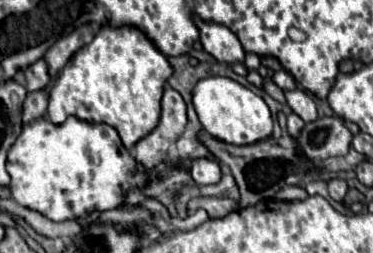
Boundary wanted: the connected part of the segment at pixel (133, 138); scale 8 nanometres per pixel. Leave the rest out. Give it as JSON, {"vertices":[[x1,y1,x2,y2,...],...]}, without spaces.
{"vertices":[[102,26,90,44,80,48,60,70,50,90,48,118,62,124,68,116,86,122,110,124,120,134,124,146,132,146,150,134,160,120,160,100,166,80,172,76,168,58,134,26]]}

